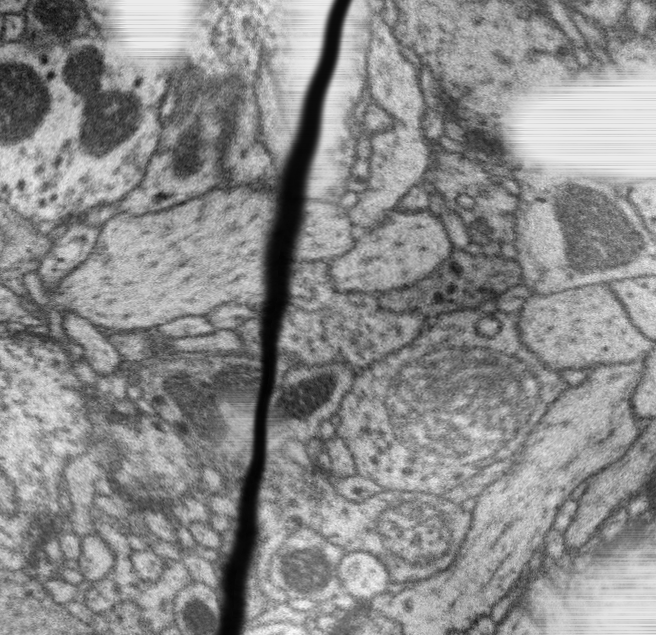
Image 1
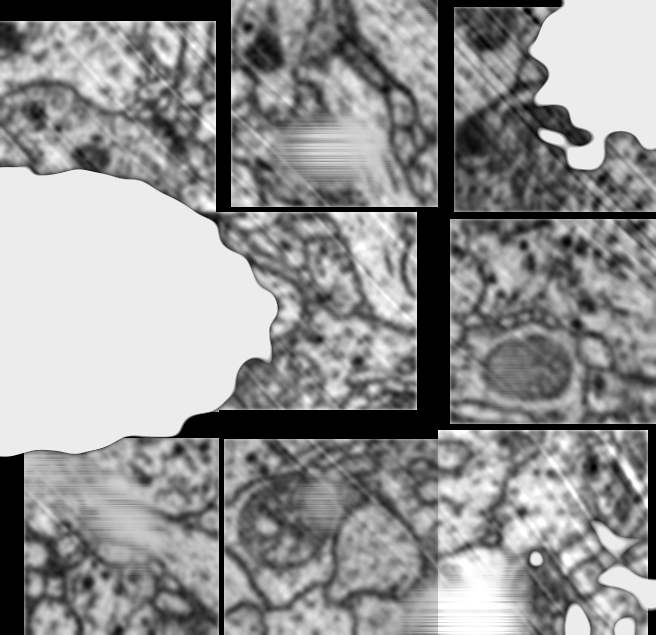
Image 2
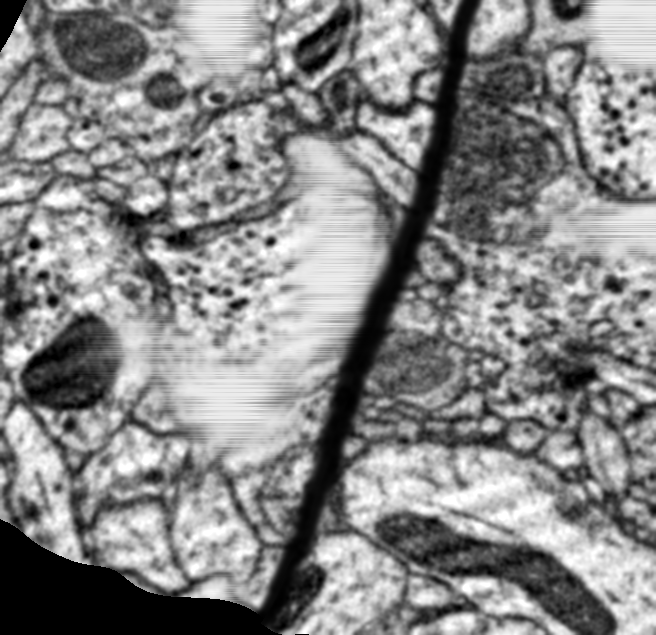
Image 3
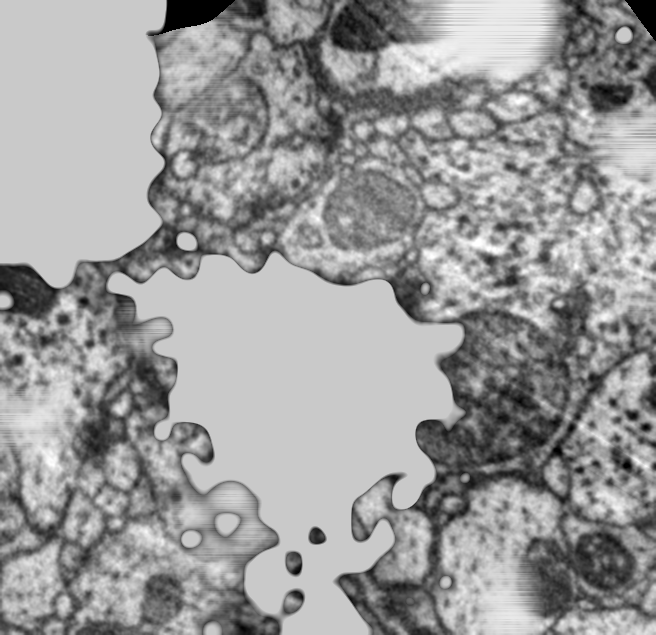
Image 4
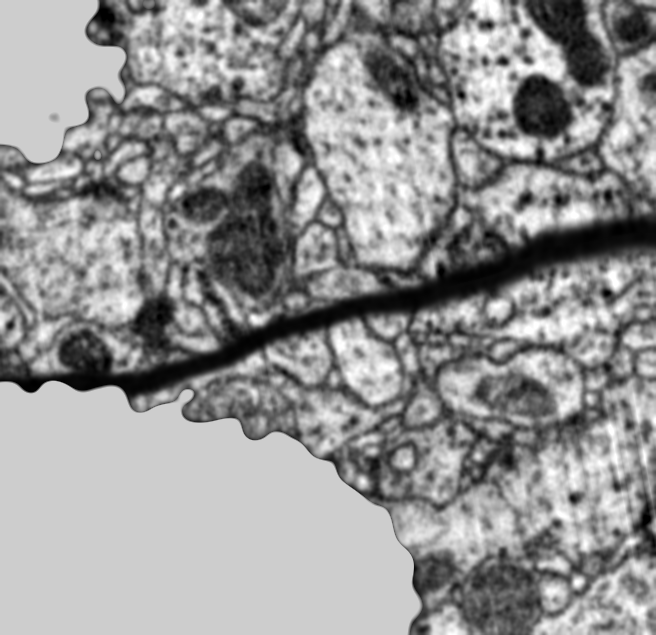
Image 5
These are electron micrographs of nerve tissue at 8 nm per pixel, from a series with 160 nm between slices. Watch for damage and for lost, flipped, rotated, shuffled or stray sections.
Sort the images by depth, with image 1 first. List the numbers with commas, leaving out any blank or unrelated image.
1, 5, 2, 4, 3

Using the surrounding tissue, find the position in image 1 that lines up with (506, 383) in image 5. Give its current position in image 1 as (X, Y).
(402, 124)

